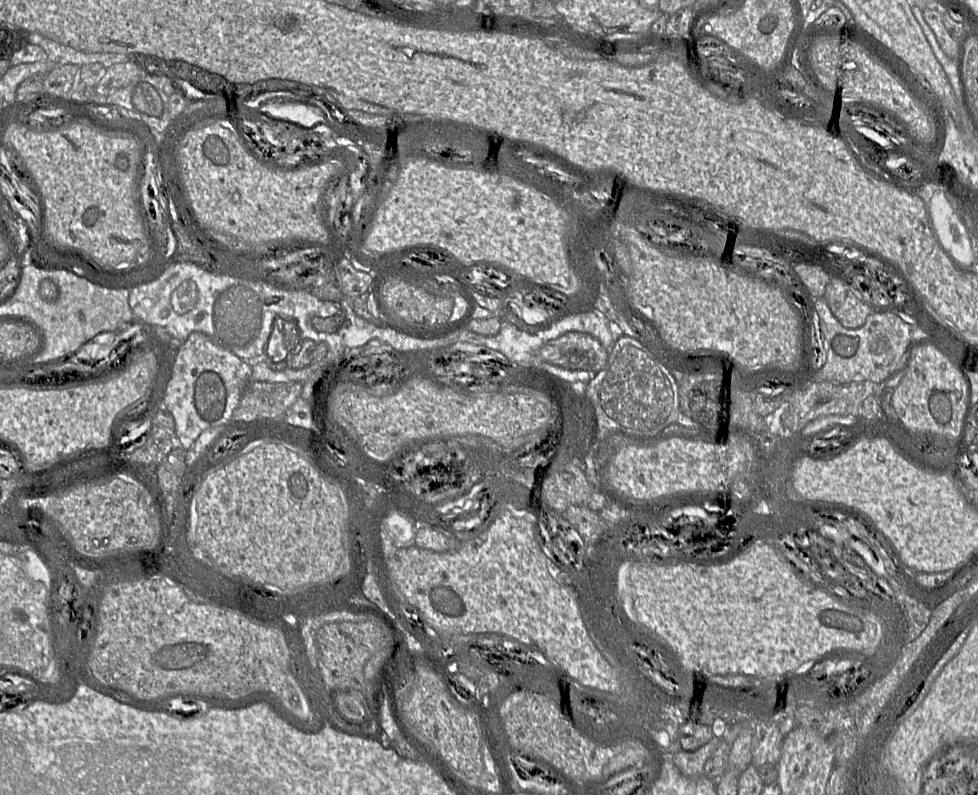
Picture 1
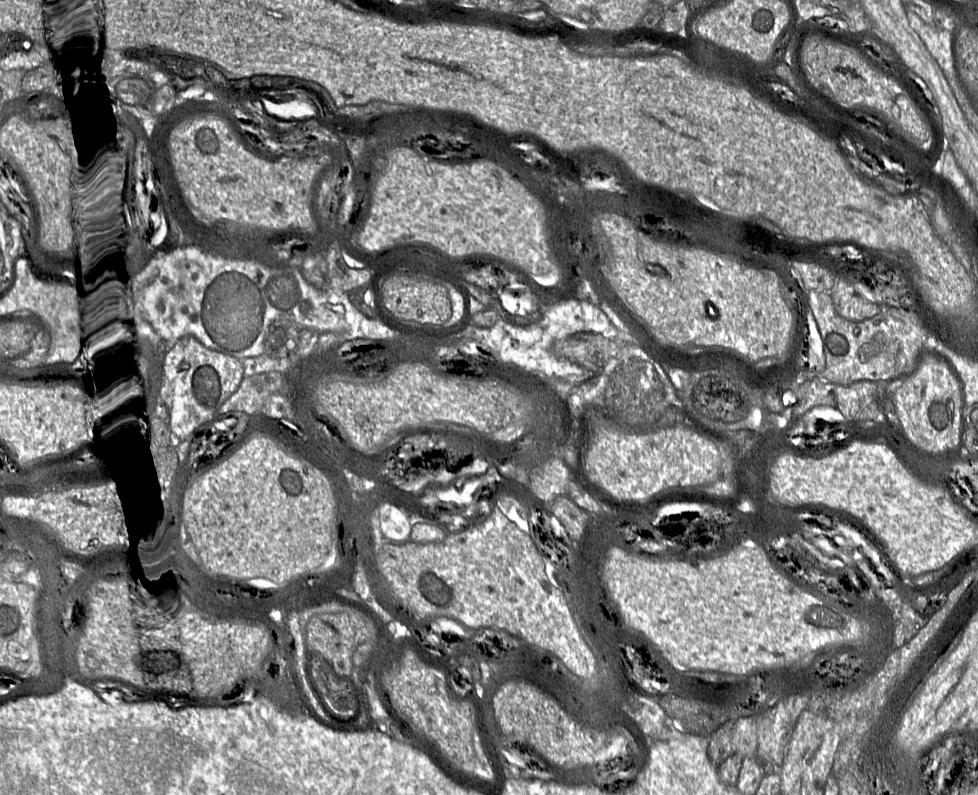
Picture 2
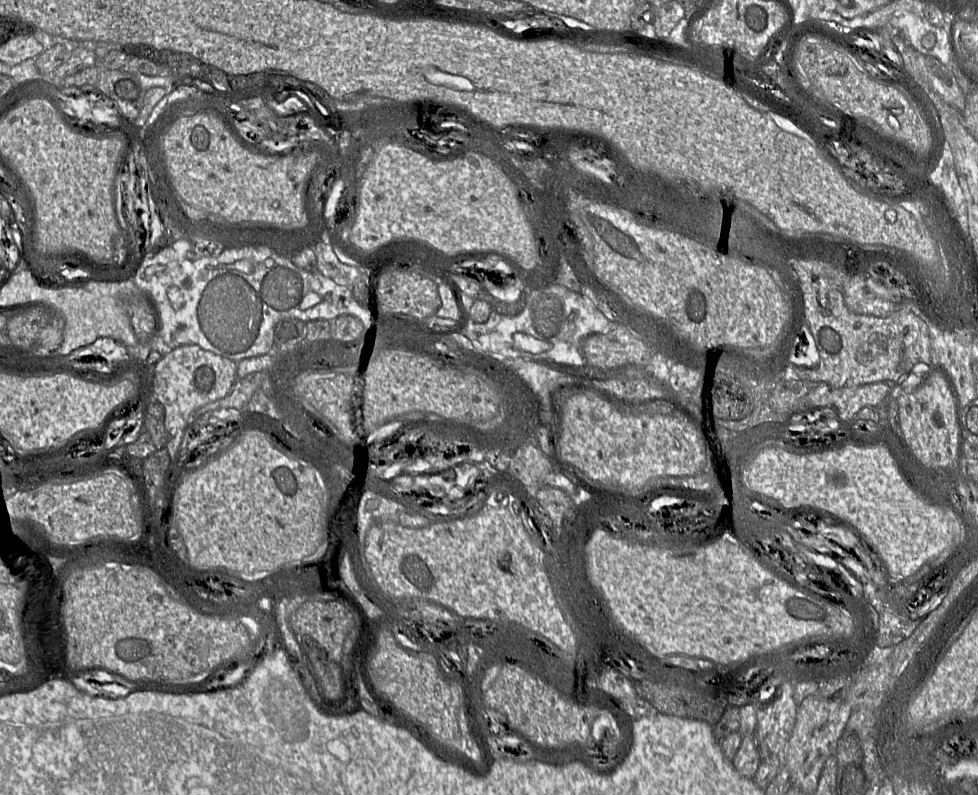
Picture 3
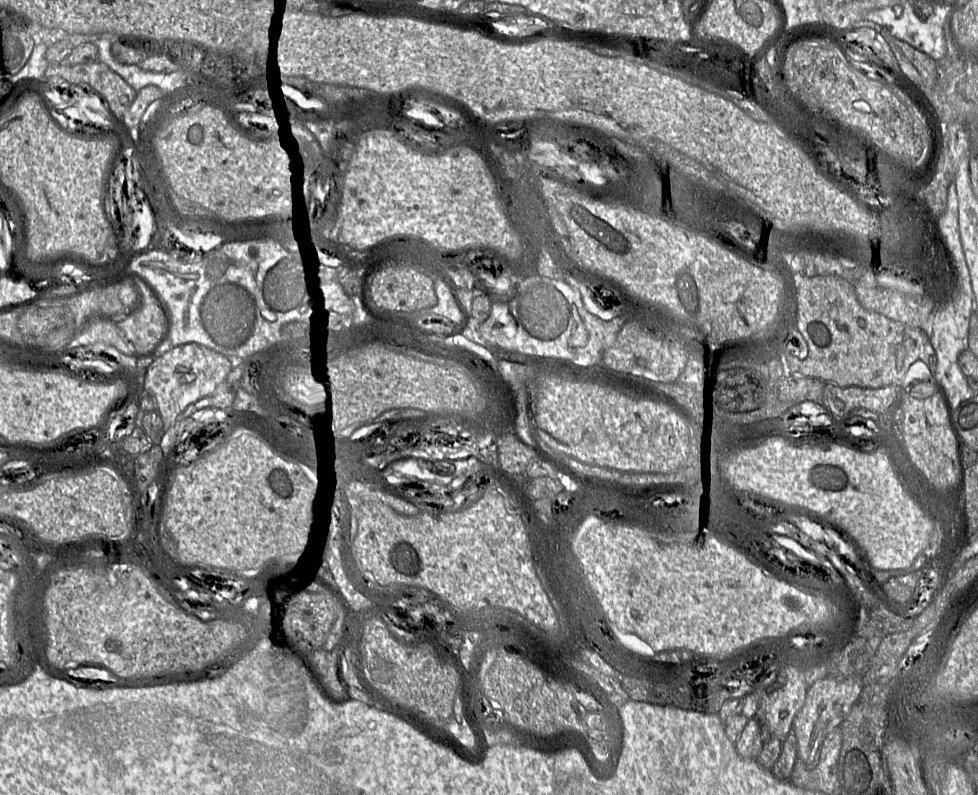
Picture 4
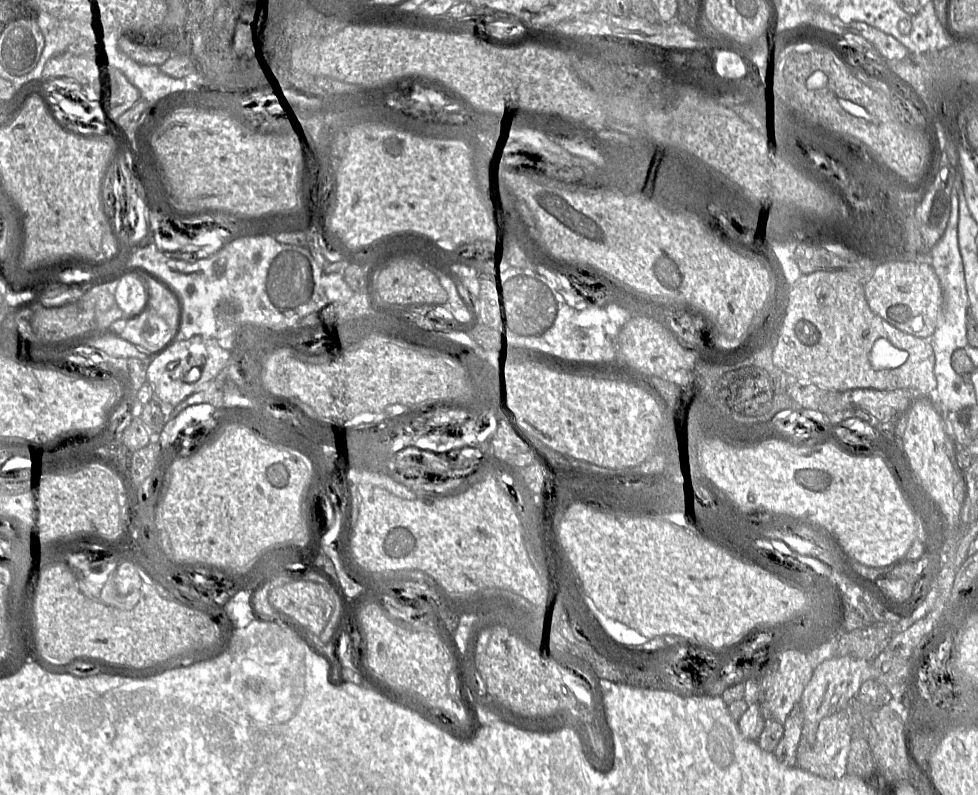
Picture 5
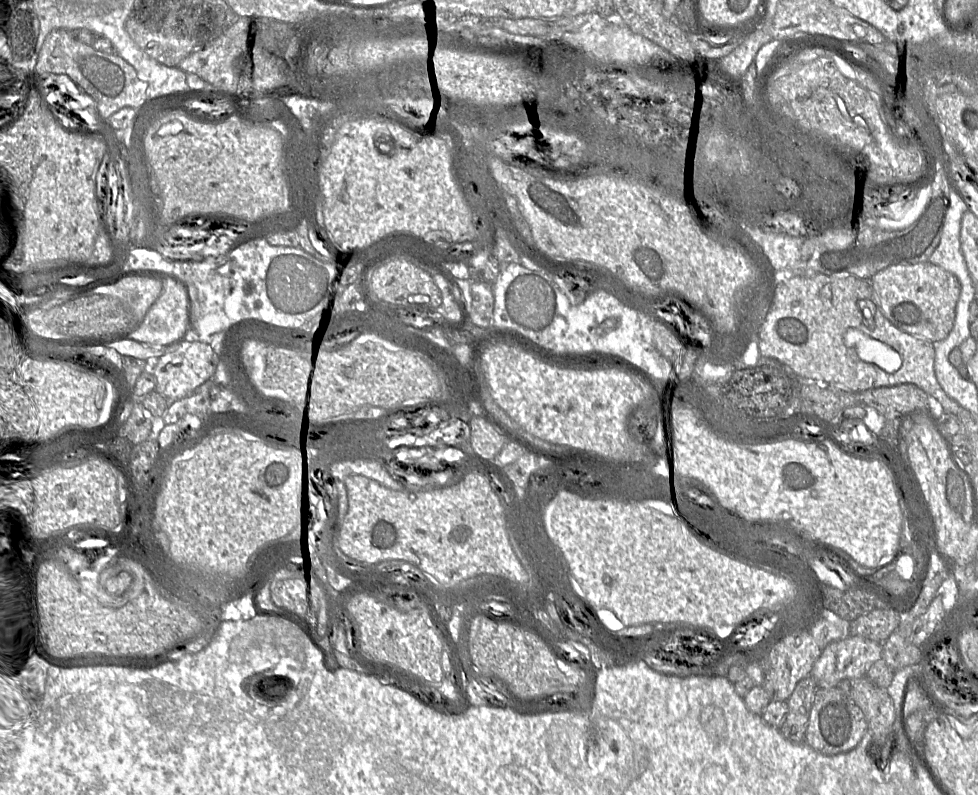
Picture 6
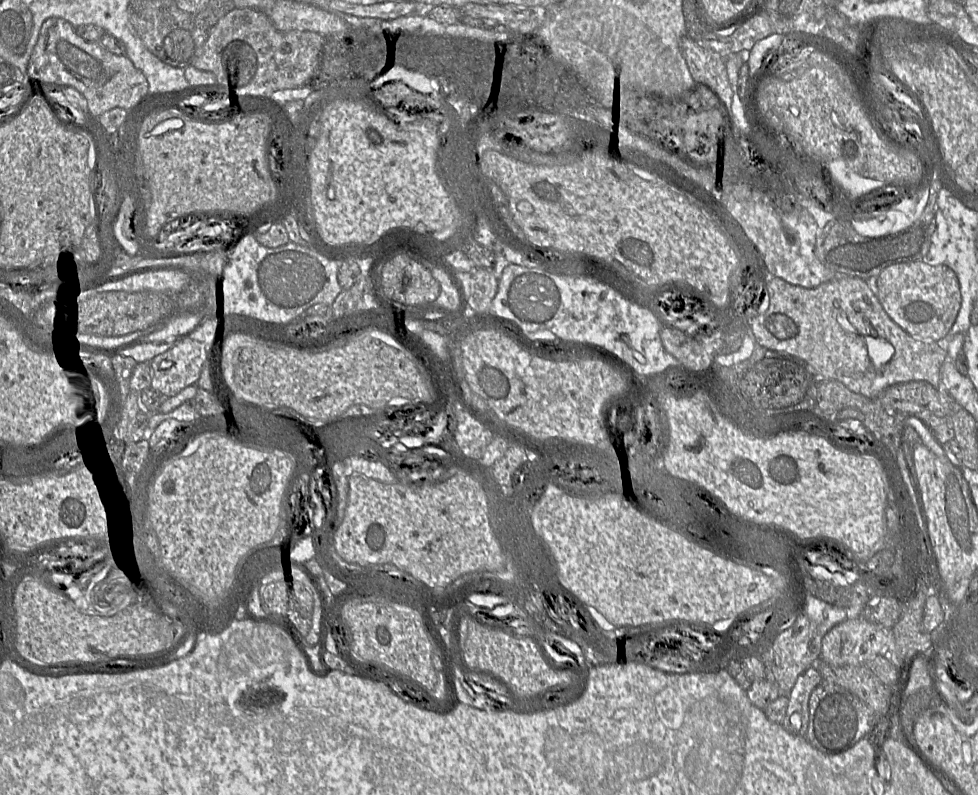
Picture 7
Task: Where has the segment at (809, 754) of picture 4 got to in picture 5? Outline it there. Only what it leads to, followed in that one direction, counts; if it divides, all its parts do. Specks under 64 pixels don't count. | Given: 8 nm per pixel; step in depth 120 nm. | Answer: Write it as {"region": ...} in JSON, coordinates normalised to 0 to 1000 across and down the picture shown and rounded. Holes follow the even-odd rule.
{"region":[[[869,825],[853,826],[844,830],[831,843],[830,852],[824,862],[818,888],[821,896],[821,916],[819,928],[828,937],[834,930],[834,921],[838,907],[852,897],[865,892],[869,882],[875,875],[880,862],[888,854],[893,854],[893,831],[887,831]]]}

